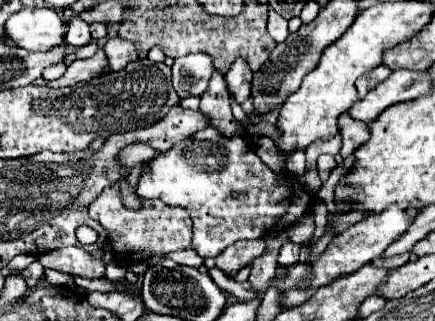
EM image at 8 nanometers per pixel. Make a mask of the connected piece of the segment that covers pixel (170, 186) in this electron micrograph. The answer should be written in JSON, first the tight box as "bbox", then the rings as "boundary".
{"bbox":[137,127,313,257],"boundary":[[[207,127],[195,135],[197,139],[183,139],[171,149],[157,153],[153,161],[143,165],[143,175],[137,183],[137,195],[141,199],[161,199],[167,205],[179,205],[187,209],[193,219],[193,247],[201,257],[221,255],[227,245],[241,239],[259,239],[265,233],[283,231],[303,217],[311,207],[313,197],[295,179],[283,179],[279,183],[277,175],[255,155],[253,145],[243,137],[243,133],[227,139],[221,137],[215,127]]]}

